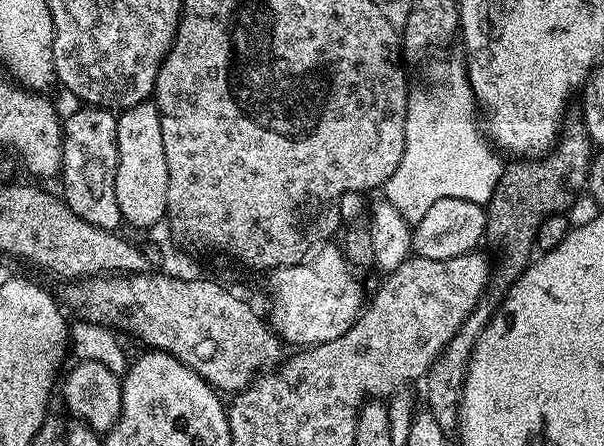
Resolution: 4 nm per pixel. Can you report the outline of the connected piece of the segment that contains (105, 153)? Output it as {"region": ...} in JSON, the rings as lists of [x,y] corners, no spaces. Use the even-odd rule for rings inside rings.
{"region":[[[77,107],[70,117],[63,121],[61,142],[63,159],[59,181],[65,184],[63,200],[79,219],[95,227],[122,228],[119,199],[115,199],[115,173],[117,171],[117,118],[111,109],[100,107]]]}

